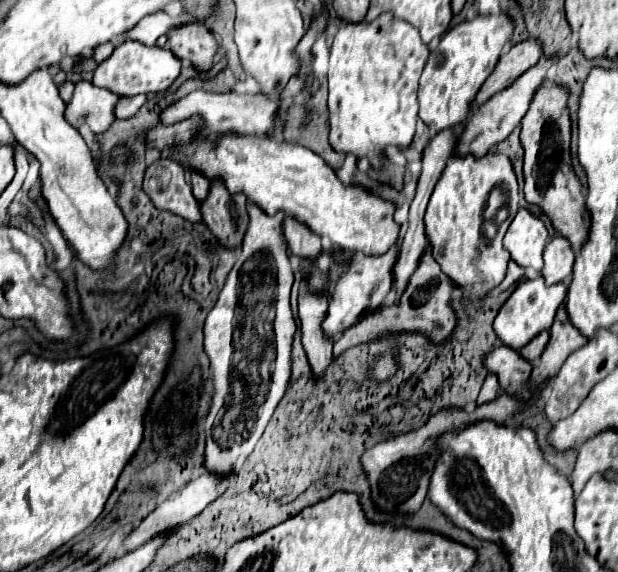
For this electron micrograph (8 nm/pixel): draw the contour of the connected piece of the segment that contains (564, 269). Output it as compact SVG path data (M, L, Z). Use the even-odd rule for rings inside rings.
M563 235L553 237L545 247L543 261L545 261L545 267L541 273L547 285L569 279L573 271L573 261L575 261L573 249L569 247L569 239L563 239Z

